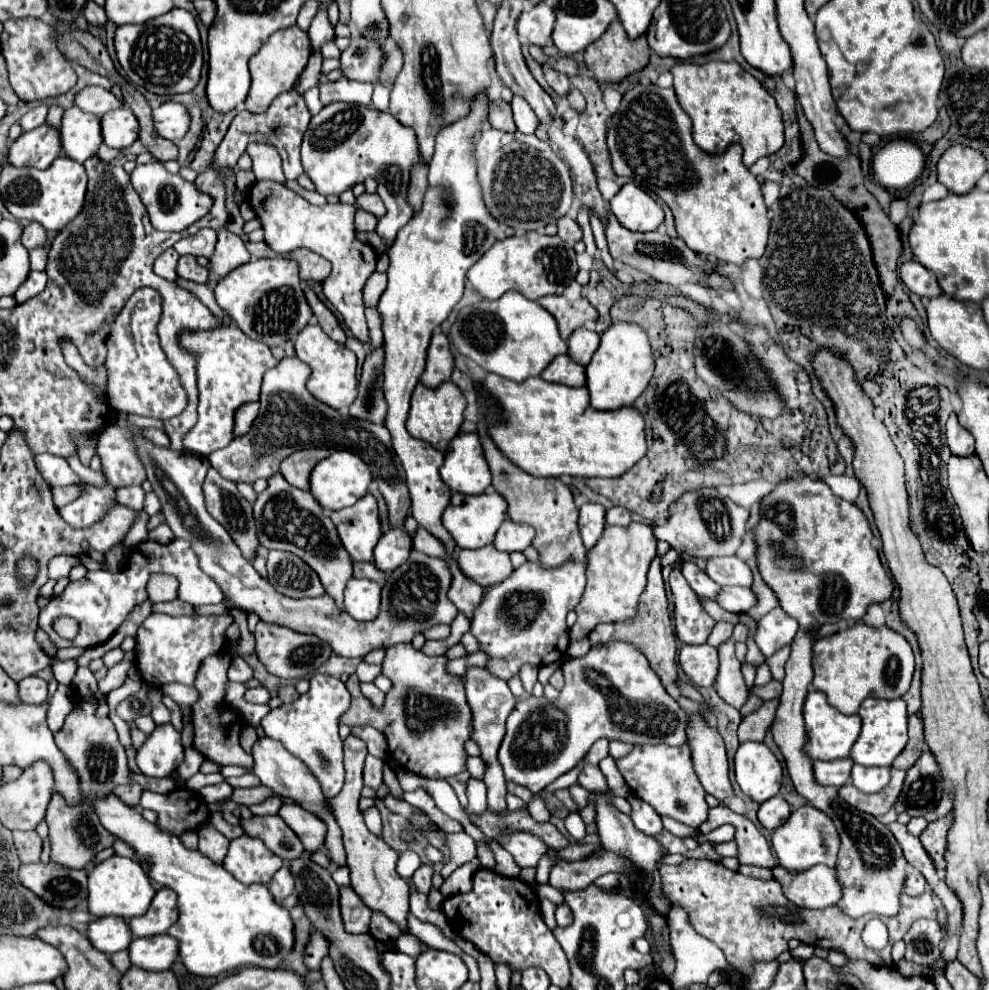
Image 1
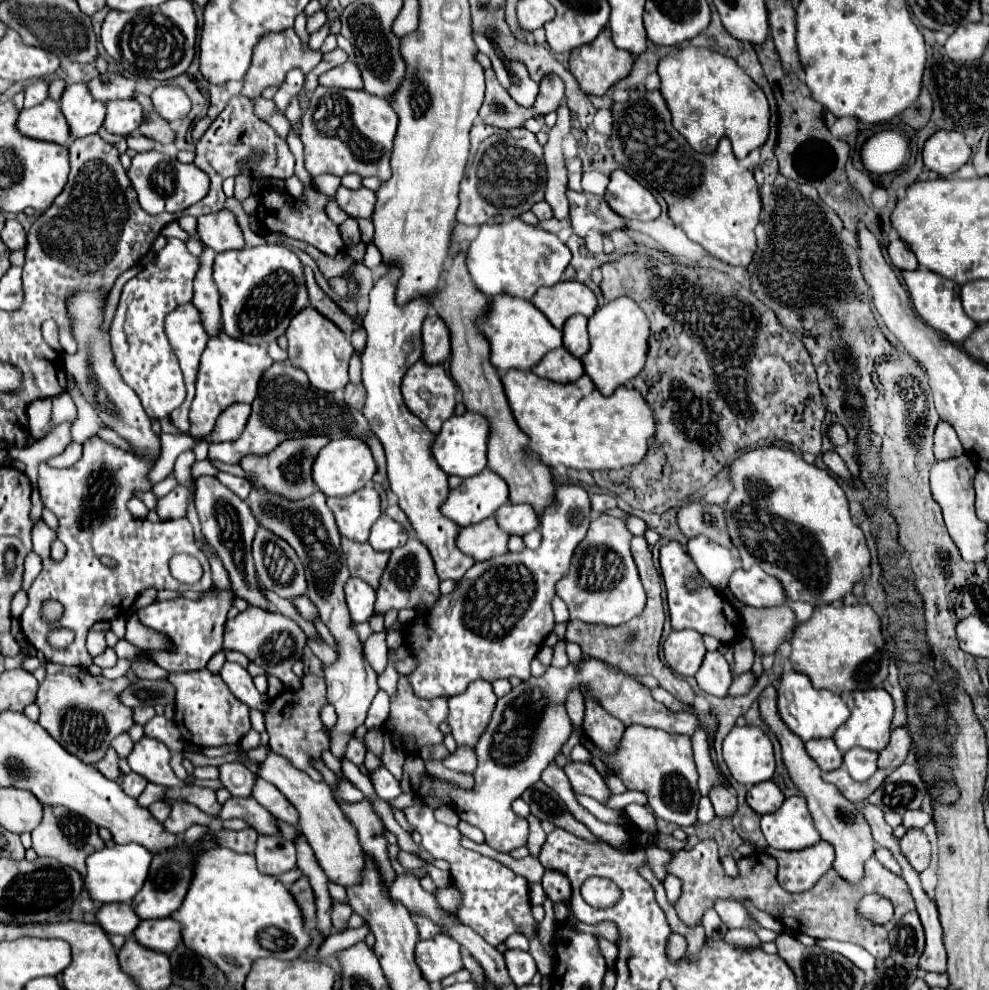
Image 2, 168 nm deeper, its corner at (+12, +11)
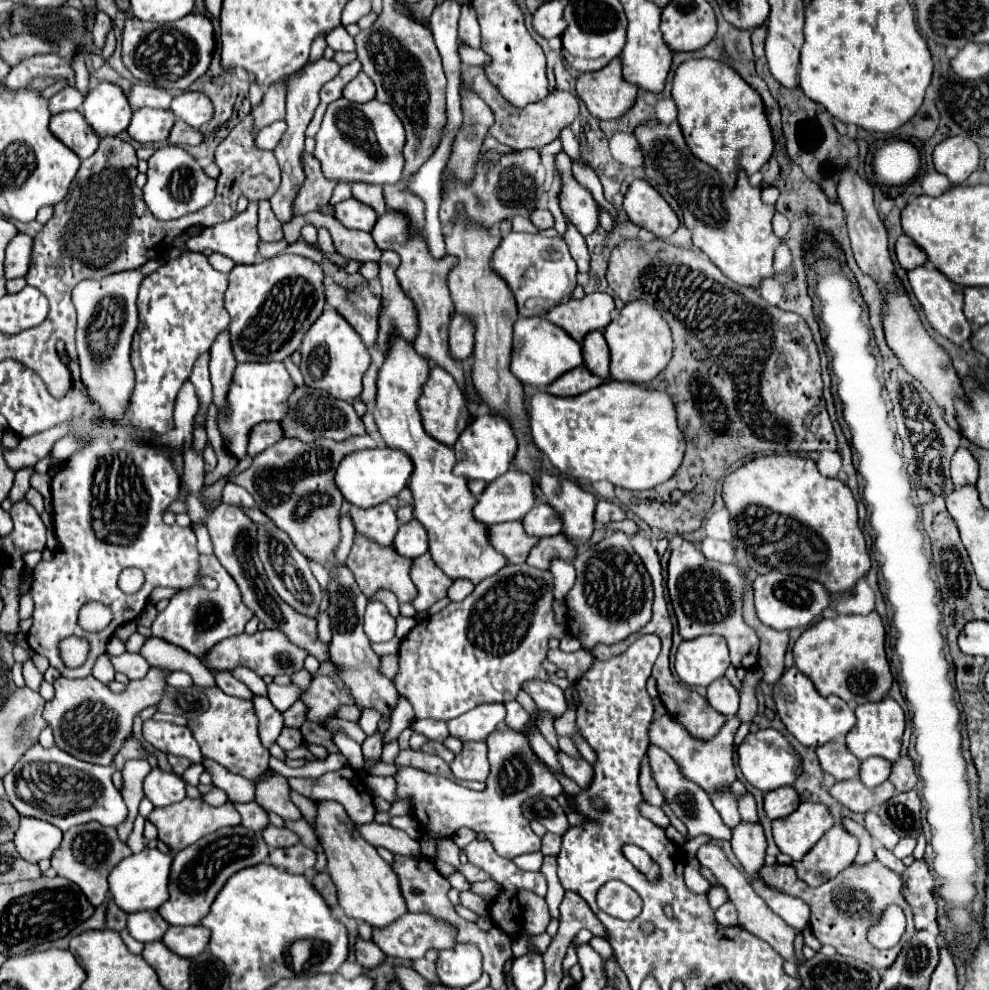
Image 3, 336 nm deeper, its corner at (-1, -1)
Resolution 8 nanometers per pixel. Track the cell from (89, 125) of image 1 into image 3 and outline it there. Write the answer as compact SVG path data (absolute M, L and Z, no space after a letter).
M100 82L94 86L82 106L82 114L98 136L116 136L130 124L132 108L120 86Z

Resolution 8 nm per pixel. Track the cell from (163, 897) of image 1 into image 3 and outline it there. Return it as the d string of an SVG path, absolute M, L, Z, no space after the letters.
M244 826L216 830L174 856L170 872L170 900L158 908L160 916L172 926L192 926L210 912L210 906L226 880L242 868L268 860L270 848L260 832L248 832Z

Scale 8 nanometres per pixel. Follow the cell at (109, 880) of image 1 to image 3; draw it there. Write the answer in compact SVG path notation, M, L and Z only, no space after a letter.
M144 848L140 854L132 854L122 860L108 876L110 892L116 904L124 912L138 912L138 910L156 910L160 904L168 900L168 876L174 856L162 854L156 848Z

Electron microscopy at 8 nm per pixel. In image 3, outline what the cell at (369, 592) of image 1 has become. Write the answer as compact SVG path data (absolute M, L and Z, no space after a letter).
M368 602L364 614L364 632L370 642L388 642L394 638L396 620L382 602Z

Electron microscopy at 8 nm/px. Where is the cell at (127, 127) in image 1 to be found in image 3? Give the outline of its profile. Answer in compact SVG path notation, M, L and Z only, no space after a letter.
M142 108L132 114L128 134L142 144L166 142L168 132L172 130L174 122L176 122L176 116L170 110Z

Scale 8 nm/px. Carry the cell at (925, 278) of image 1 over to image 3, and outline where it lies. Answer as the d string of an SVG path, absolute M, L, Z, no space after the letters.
M902 234L898 240L896 240L896 260L900 262L900 266L904 270L912 270L916 266L922 266L926 264L926 252L906 234Z

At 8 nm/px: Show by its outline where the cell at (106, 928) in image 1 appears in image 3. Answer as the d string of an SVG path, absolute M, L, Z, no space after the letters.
M140 910L128 916L128 930L138 942L146 944L162 940L164 932L168 930L168 924L162 920L162 916L158 916L156 910Z

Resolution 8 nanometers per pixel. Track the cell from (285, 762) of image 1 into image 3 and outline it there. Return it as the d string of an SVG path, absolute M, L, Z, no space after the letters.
M320 802L316 816L316 830L320 834L324 852L328 856L328 874L338 888L338 904L348 918L370 924L372 928L386 928L408 912L406 902L400 894L400 886L394 870L386 864L376 848L368 844L348 820L344 808L334 802Z

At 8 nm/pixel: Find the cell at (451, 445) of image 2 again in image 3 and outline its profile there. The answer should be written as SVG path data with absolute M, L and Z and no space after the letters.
M498 414L474 416L472 424L458 436L458 440L454 444L454 452L458 456L454 474L466 476L468 480L478 478L484 482L492 482L494 478L498 478L500 474L504 474L508 470L510 462L516 456L516 450L518 450L516 434L504 416L498 416Z

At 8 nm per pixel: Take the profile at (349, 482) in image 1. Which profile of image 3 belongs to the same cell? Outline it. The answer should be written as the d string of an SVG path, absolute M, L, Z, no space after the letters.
M374 448L374 450L360 450L350 456L346 456L336 472L336 484L342 492L342 496L360 508L372 508L376 504L386 502L392 496L398 496L398 492L408 484L410 474L414 466L408 454L394 448Z

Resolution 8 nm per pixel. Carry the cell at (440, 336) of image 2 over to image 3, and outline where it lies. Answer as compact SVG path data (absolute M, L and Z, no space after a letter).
M454 316L450 324L450 350L454 358L468 360L472 356L474 330L476 328L472 328L472 320L468 320L468 316Z

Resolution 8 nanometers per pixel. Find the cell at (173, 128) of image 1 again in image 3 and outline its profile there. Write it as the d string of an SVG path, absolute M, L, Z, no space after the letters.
M182 92L174 96L170 110L176 118L184 120L192 128L200 128L208 120L212 120L212 102L202 92Z

